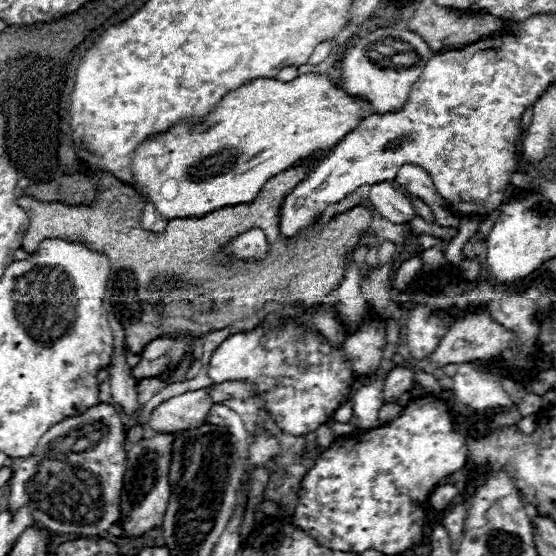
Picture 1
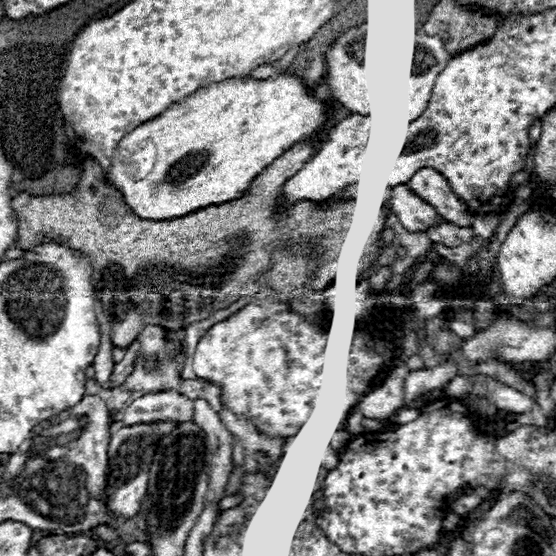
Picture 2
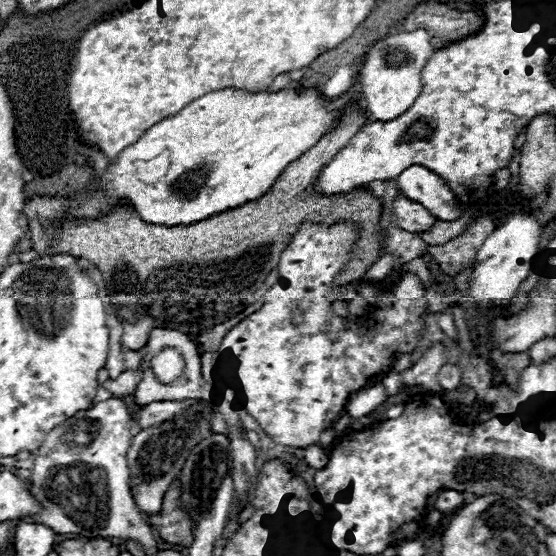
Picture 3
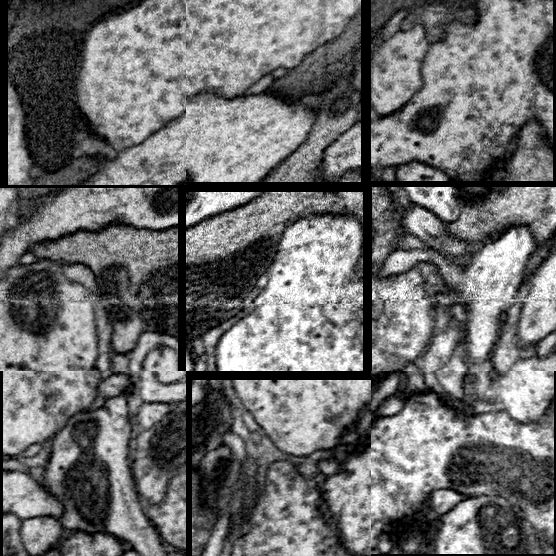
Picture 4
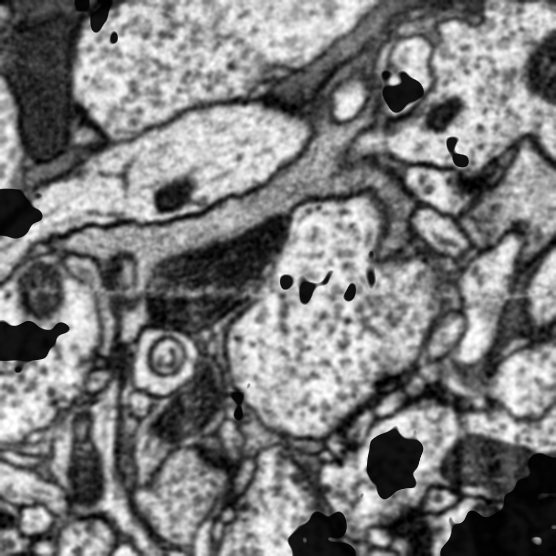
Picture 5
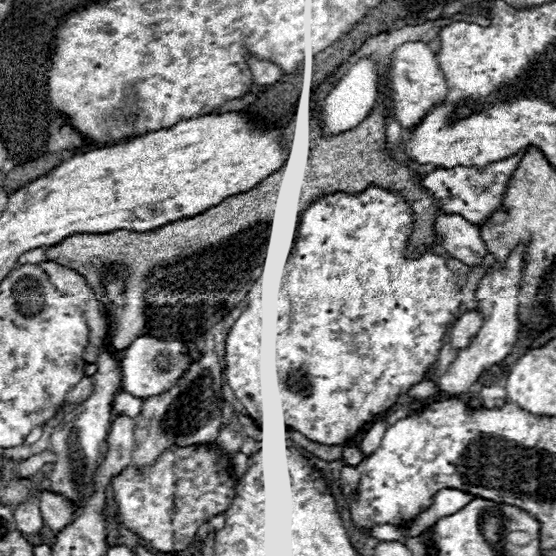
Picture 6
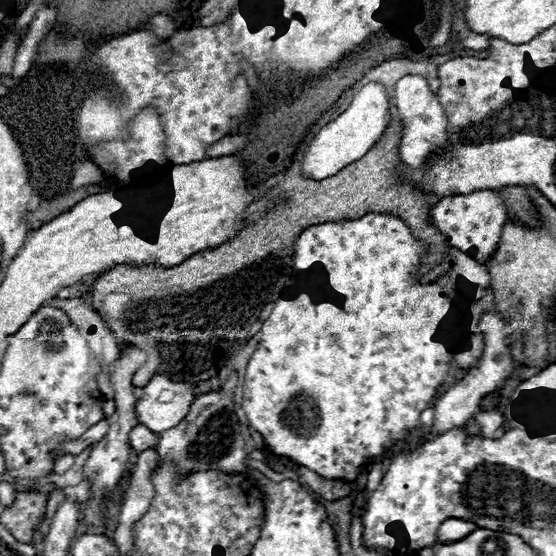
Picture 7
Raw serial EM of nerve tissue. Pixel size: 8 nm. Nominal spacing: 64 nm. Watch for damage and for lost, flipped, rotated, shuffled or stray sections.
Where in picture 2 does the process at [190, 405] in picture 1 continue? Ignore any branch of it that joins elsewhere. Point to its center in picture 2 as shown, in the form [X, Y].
[169, 406]

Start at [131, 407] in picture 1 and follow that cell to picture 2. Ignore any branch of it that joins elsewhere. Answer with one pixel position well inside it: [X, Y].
[104, 366]

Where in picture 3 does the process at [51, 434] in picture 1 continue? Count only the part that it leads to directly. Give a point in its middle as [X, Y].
[81, 478]

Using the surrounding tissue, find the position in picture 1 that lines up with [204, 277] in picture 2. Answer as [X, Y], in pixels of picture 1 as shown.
[222, 281]

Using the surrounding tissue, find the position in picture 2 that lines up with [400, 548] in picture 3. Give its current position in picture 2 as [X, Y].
[416, 552]

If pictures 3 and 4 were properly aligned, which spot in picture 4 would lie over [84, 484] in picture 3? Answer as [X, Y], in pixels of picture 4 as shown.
[87, 484]

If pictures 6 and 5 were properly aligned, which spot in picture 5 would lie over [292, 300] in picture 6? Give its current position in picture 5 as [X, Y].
[283, 296]

